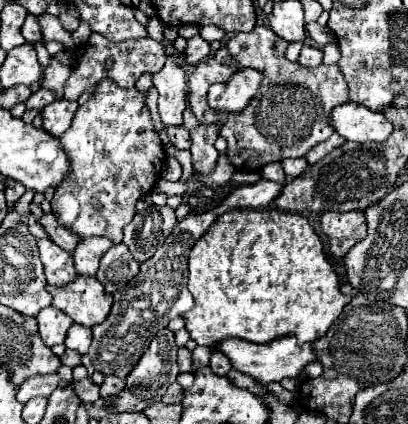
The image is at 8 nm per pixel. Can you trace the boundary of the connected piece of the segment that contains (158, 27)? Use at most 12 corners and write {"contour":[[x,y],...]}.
{"contour":[[153,16],[147,26],[148,37],[163,42],[166,25]]}

